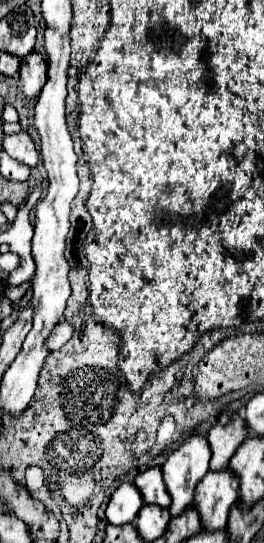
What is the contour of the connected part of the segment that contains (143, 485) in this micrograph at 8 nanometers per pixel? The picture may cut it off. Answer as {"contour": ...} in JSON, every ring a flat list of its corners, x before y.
{"contour":[[148,468,136,476,136,486,140,488,146,504,158,504,162,508,170,506,170,494,162,482,162,468]]}

